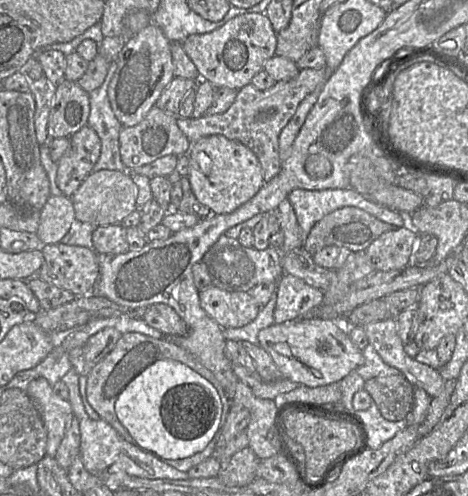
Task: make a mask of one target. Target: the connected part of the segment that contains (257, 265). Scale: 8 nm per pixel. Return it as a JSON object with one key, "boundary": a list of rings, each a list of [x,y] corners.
{"boundary":[[[224,234],[209,248],[201,261],[207,266],[211,277],[211,285],[225,291],[248,292],[261,282],[277,284],[285,274],[279,250],[270,246],[265,250],[244,247],[237,239],[231,239]]]}

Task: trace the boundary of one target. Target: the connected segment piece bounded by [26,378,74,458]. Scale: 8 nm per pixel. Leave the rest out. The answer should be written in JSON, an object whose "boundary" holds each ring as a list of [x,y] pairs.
{"boundary":[[[45,378],[31,381],[26,393],[36,404],[47,430],[46,455],[54,458],[74,415],[72,407],[56,395]]]}

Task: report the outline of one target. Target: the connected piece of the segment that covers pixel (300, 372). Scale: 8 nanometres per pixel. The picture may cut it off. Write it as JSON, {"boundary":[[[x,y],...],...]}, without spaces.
{"boundary":[[[306,316],[284,323],[273,323],[258,333],[258,345],[272,357],[283,378],[315,388],[337,383],[363,365],[364,356],[347,334],[346,319],[322,319]]]}

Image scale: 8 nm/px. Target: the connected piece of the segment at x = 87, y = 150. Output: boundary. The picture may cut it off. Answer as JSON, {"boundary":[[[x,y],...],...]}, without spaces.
{"boundary":[[[88,125],[69,137],[69,147],[57,162],[56,183],[63,195],[73,196],[83,181],[92,173],[92,168],[101,153],[101,141]]]}

